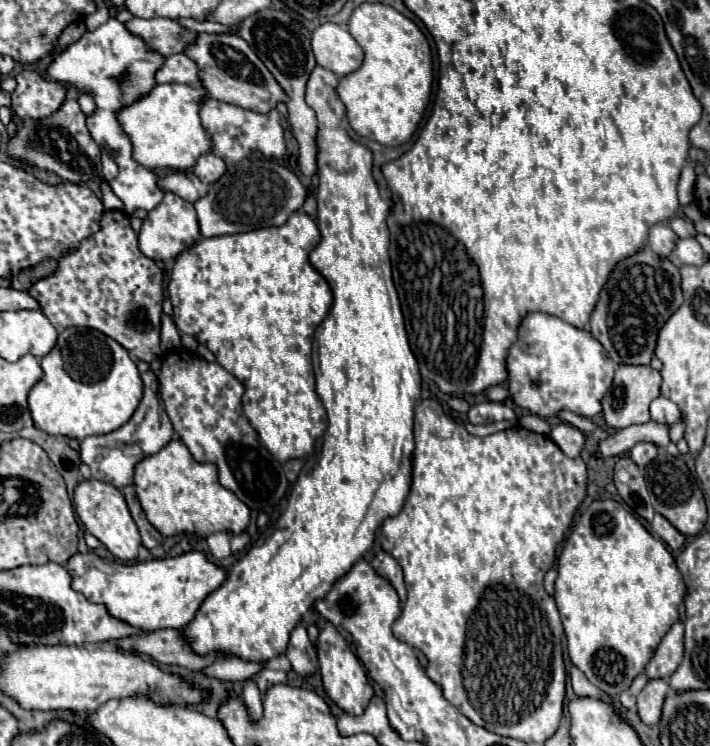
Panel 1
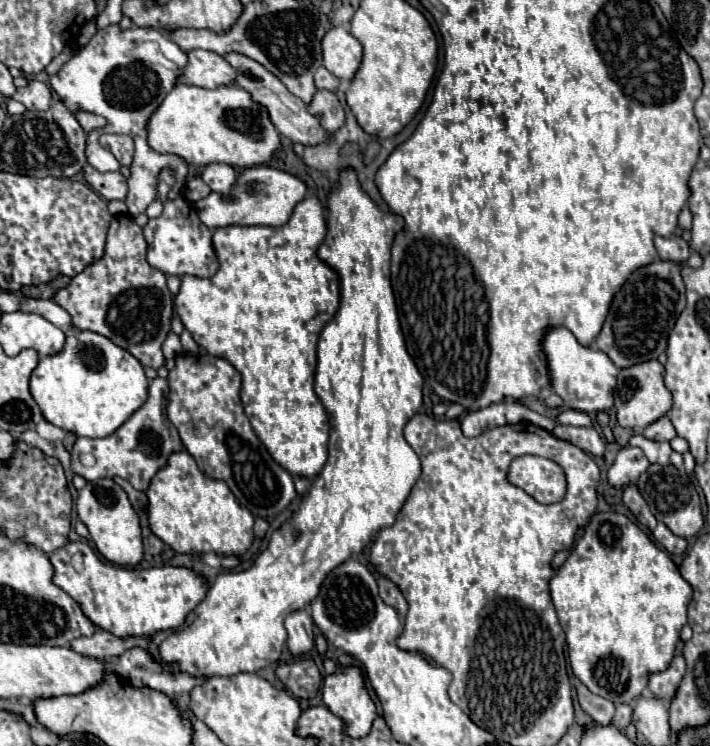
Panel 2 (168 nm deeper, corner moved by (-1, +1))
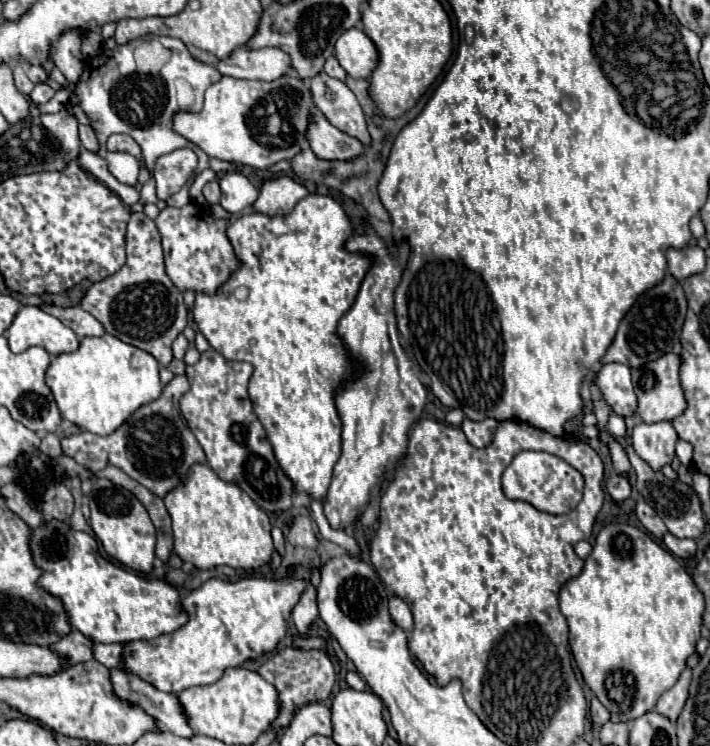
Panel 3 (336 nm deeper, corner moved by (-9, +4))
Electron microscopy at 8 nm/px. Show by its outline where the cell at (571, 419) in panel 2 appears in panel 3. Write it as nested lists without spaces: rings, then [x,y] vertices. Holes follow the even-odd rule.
[[[616,414],[610,416],[608,430],[610,430],[610,434],[614,434],[614,436],[626,436],[626,424],[624,424],[624,420],[622,420],[620,416],[616,416]]]

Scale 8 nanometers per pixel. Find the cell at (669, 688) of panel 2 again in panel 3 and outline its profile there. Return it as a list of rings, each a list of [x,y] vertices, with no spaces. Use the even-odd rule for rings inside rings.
[[[686,668],[682,672],[682,676],[678,678],[678,682],[670,690],[666,690],[666,694],[662,694],[662,698],[656,704],[656,712],[666,716],[670,722],[676,722],[676,718],[680,716],[680,712],[684,708],[684,702],[688,698],[690,678],[692,678],[692,672],[690,672],[690,668]]]

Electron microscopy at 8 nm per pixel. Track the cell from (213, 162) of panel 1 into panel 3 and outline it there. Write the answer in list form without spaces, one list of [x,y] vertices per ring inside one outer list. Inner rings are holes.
[[[226,172],[226,174],[220,176],[218,182],[220,182],[220,188],[222,188],[222,202],[220,202],[220,206],[230,216],[238,216],[244,210],[252,208],[252,204],[258,198],[258,190],[240,172]]]

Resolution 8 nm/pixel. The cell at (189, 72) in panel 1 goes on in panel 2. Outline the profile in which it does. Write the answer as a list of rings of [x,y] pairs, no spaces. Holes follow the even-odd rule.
[[[194,49],[188,53],[188,63],[178,75],[178,83],[214,89],[220,85],[230,85],[234,81],[234,69],[214,51]]]

